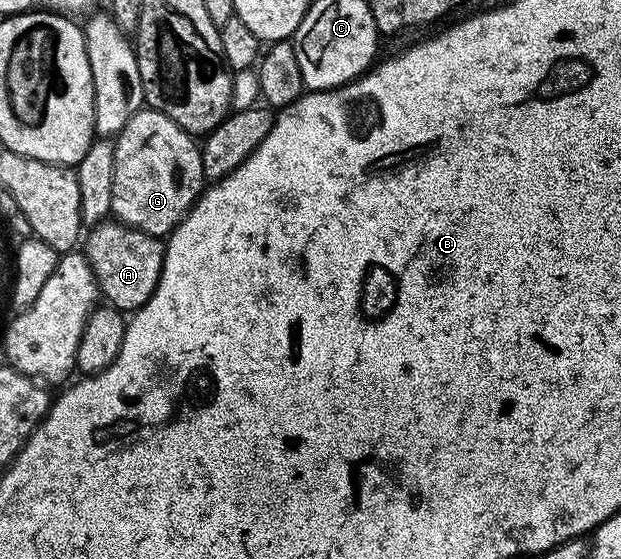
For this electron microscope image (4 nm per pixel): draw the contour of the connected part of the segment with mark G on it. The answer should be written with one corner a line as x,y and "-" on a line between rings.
140,109
135,112
127,123
123,125
121,131
116,134
113,148
115,149
115,185
111,192
112,218
128,227
134,227
135,230
141,230
145,234
160,237
168,236
169,232
172,231
182,219
184,219
186,211
197,202
198,195
201,194
207,183
204,175
203,161
201,160
201,148
198,140
190,135
188,131
183,130
179,125
175,125
175,121
171,121
171,117
167,117
163,112
152,109

